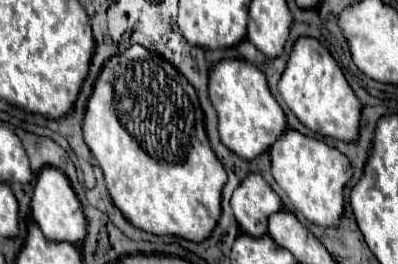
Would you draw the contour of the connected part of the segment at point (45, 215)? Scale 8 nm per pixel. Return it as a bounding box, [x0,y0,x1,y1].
[30,166,86,244]

